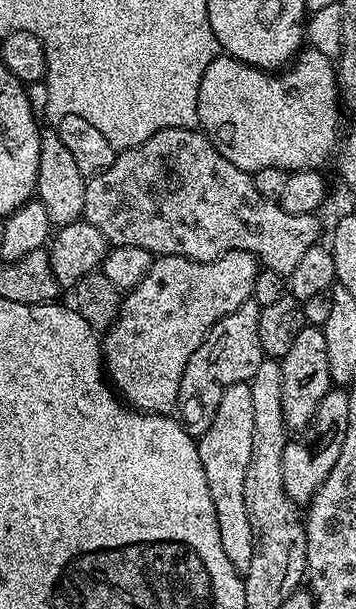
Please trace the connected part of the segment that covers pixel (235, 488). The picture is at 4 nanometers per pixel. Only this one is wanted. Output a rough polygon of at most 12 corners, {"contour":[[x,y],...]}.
{"contour":[[224,391],[197,438],[224,555],[243,575],[254,532],[244,503],[252,391]]}

